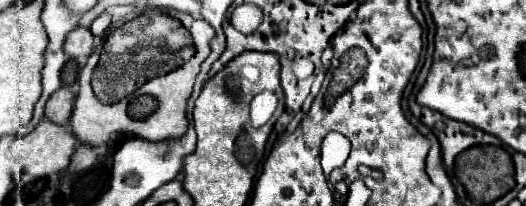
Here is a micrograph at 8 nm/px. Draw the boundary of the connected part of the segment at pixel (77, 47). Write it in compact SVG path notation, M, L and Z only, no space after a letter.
M76 27L74 31L68 33L66 43L64 43L64 51L74 61L88 59L92 53L92 41L94 41L94 35L86 27Z

